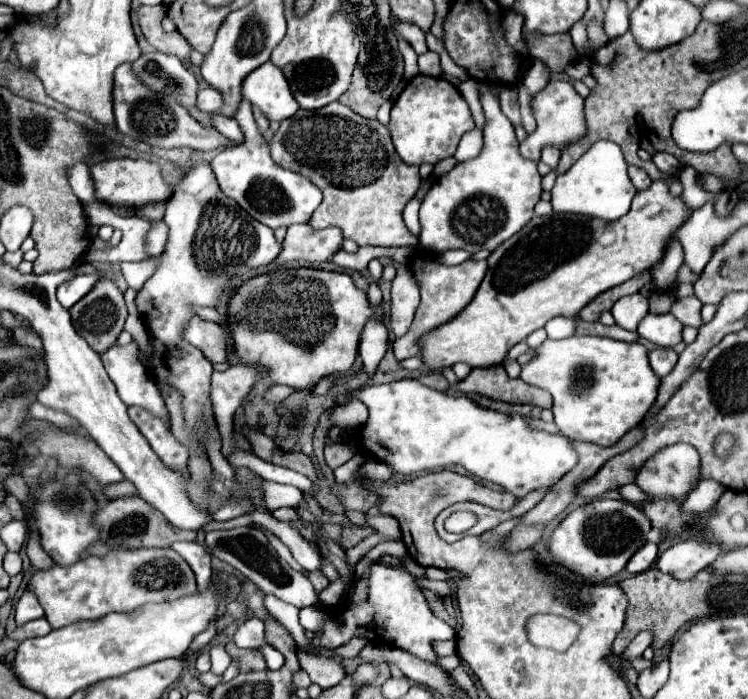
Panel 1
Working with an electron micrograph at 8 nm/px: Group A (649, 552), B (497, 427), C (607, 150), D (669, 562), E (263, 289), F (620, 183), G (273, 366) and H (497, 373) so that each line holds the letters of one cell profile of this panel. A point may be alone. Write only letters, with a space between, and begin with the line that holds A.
A
B
C F
D
E G
H

